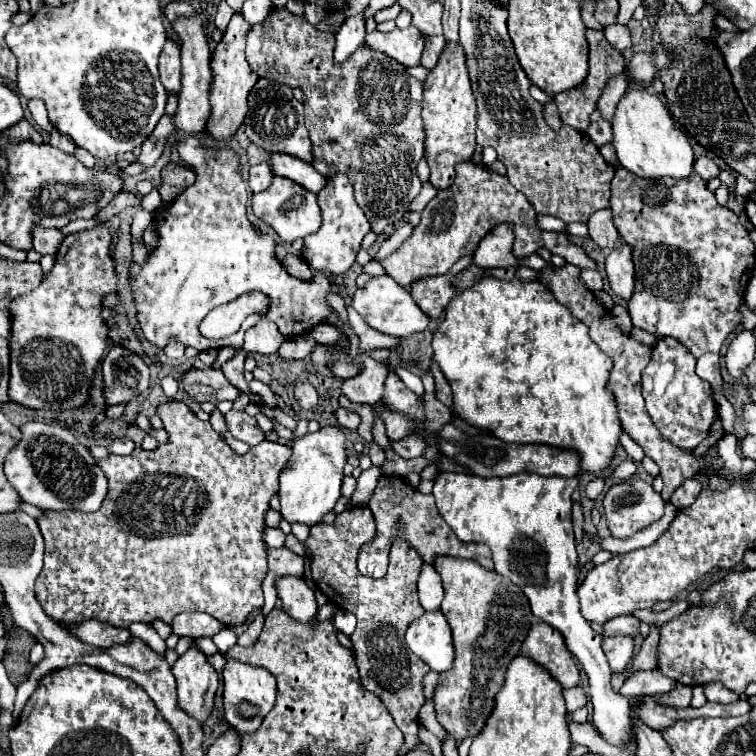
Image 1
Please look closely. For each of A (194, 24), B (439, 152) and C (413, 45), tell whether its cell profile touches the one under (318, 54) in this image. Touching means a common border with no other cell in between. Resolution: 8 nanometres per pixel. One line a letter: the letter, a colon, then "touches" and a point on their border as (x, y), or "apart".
A: apart
B: touches (422, 119)
C: touches (386, 55)

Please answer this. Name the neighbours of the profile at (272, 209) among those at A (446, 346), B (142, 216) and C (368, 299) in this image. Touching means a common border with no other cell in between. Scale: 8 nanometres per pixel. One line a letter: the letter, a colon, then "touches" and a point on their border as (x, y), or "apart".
A: apart
B: apart
C: apart

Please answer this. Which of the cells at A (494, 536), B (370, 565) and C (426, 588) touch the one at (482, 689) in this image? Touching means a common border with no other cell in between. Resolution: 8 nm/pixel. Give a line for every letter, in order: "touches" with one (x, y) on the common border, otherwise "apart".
A: touches (520, 588)
B: touches (453, 558)
C: touches (440, 584)

